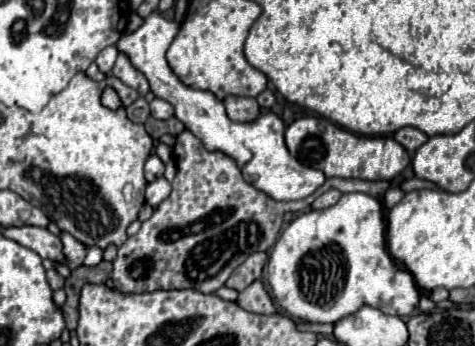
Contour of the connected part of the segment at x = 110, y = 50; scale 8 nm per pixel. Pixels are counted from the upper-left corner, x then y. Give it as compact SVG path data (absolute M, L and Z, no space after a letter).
M107 46L105 50L101 50L99 52L99 56L97 56L97 66L99 66L99 70L101 72L111 72L111 68L113 68L113 64L115 64L115 58L117 58L117 46Z

